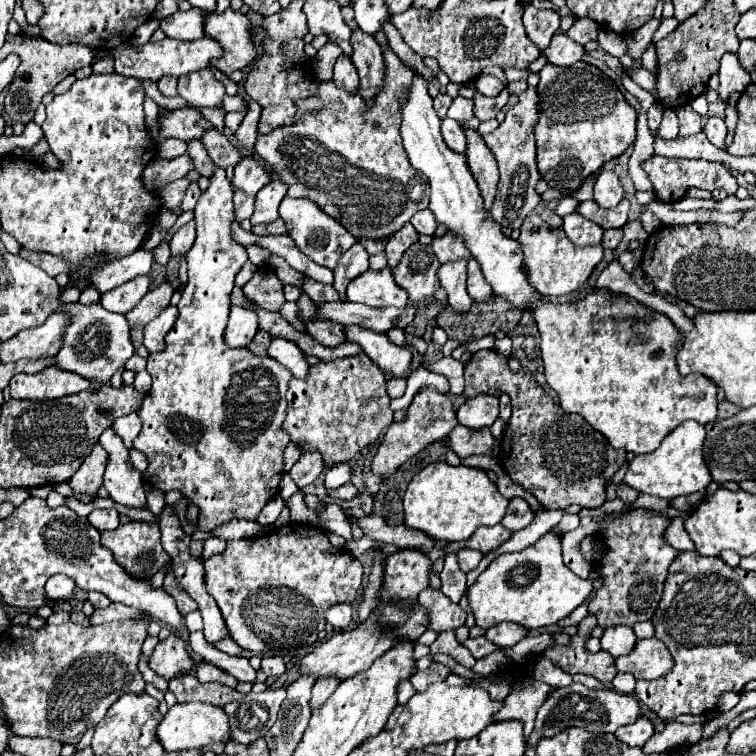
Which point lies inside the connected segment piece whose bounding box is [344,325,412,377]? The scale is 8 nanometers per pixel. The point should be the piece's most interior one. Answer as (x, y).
(389, 357)

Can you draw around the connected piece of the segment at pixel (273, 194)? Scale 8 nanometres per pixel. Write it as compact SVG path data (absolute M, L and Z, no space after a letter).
M272 179L260 193L256 195L256 211L250 217L252 225L256 223L272 223L278 219L278 205L284 199L288 185L280 179Z

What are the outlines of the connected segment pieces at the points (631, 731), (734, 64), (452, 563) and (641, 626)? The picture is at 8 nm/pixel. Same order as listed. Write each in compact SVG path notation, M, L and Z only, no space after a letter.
M638 717L632 725L620 727L614 735L630 747L642 747L654 735L654 725L648 717Z
M726 53L720 61L720 87L718 87L718 97L720 101L728 101L732 97L732 93L742 93L748 85L750 85L750 75L740 67L738 63L738 55L734 53Z
M446 555L444 569L440 571L442 579L442 591L454 599L454 603L460 603L462 595L466 593L466 573L458 569L458 561L454 555Z
M652 621L636 623L636 625L632 625L632 631L634 631L634 635L636 635L636 637L640 637L640 639L646 639L646 637L652 637L652 635L654 635Z

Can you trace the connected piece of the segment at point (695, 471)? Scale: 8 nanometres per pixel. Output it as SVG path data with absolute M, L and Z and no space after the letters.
M684 421L662 441L662 445L656 451L638 455L632 459L624 475L624 483L634 487L640 493L656 495L668 501L680 495L690 495L690 493L706 489L712 483L712 477L702 455L704 437L706 437L704 427L700 427L696 421Z

